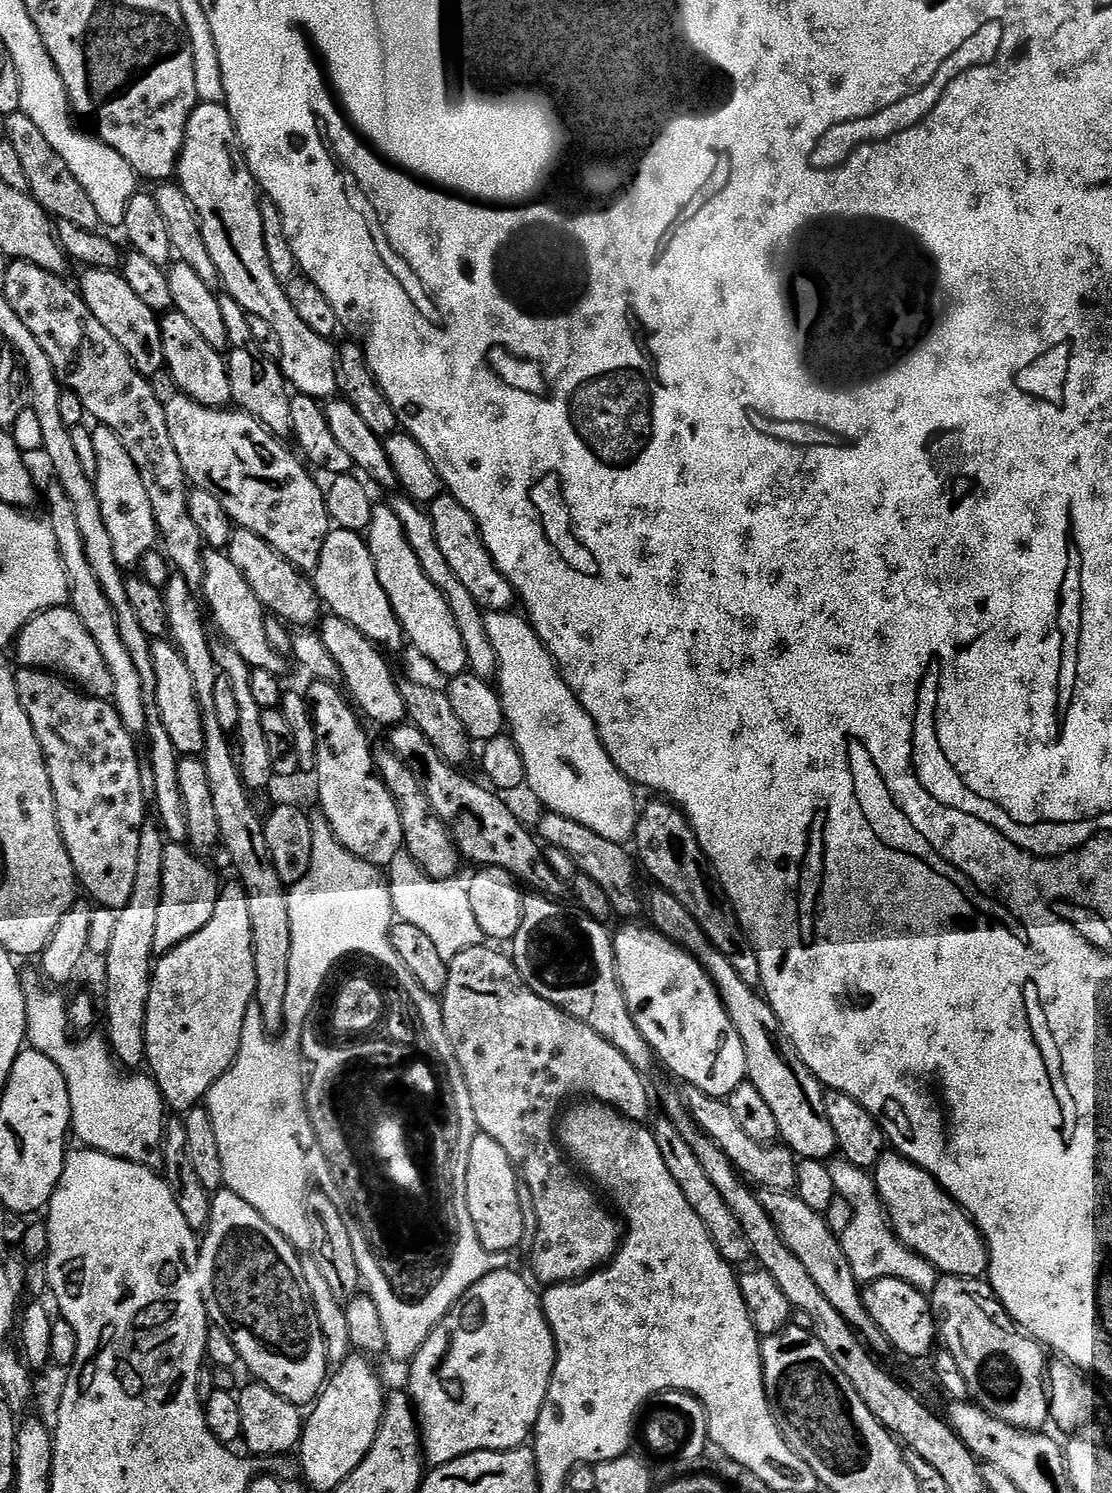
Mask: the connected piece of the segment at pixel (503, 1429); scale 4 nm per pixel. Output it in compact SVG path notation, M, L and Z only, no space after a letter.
M515 1270L495 1271L486 1274L478 1283L463 1296L458 1306L452 1308L444 1320L437 1324L432 1332L421 1344L415 1356L410 1361L412 1369L408 1372L407 1391L412 1397L418 1417L418 1427L422 1437L422 1452L429 1465L445 1464L459 1456L465 1456L471 1452L505 1452L511 1448L521 1447L524 1440L533 1435L536 1423L540 1417L542 1406L548 1397L548 1387L552 1381L552 1371L556 1365L556 1340L552 1336L552 1327L544 1313L544 1305L541 1297L519 1276Z

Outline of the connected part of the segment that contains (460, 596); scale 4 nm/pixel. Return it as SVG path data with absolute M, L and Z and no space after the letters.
M396 494L390 500L390 506L394 514L398 514L398 522L402 522L406 538L430 582L434 582L436 589L444 595L450 610L454 614L454 622L458 622L458 630L462 634L462 642L466 642L466 658L468 659L467 671L473 672L478 678L489 682L497 679L500 667L498 666L498 654L494 654L494 642L490 642L490 634L486 634L485 613L480 604L470 598L470 590L458 582L454 570L446 563L446 557L442 555L442 549L438 547L438 538L434 538L434 526L431 515L415 500L408 499L403 494Z

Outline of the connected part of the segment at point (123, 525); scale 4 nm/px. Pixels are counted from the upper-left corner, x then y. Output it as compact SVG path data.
M96 426L91 433L94 454L98 454L98 470L94 477L98 502L102 502L102 518L106 518L106 530L110 530L110 538L114 542L114 558L118 558L118 566L122 569L139 569L146 554L158 544L154 510L150 507L146 486L142 486L142 474L138 474L134 458L130 458L126 446L122 446L122 438L118 438L114 430Z

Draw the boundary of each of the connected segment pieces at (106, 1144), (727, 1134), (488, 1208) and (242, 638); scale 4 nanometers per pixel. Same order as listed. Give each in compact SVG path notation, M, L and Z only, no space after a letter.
M33 970L33 972L24 972L22 976L22 983L24 985L24 1001L26 1002L26 1022L28 1023L28 1034L26 1037L27 1043L31 1047L38 1049L42 1054L46 1054L46 1058L50 1058L50 1062L54 1062L54 1066L58 1066L58 1070L62 1070L62 1074L66 1078L66 1086L68 1087L68 1093L70 1094L70 1110L72 1111L72 1126L71 1131L81 1140L81 1145L87 1146L89 1149L97 1152L105 1152L111 1156L117 1156L123 1160L133 1160L136 1164L144 1164L147 1168L153 1170L163 1169L164 1166L164 1125L166 1123L166 1105L164 1099L160 1096L160 1091L156 1085L155 1080L151 1075L143 1074L144 1076L136 1076L140 1074L129 1074L127 1071L122 1070L121 1065L118 1063L115 1056L112 1055L112 1049L103 1035L94 1036L95 1034L85 1035L85 1040L71 1040L68 1037L70 1035L70 1027L68 1023L68 1004L66 1000L59 996L59 991L53 990L51 987L46 986L45 981L42 979L39 971Z
M692 1084L685 1085L682 1090L681 1097L699 1129L719 1145L743 1175L746 1175L751 1181L756 1180L764 1184L763 1187L770 1190L789 1191L791 1189L795 1183L797 1161L795 1155L787 1147L772 1148L776 1146L767 1146L761 1141L750 1138L742 1130L738 1120L734 1118L727 1101L719 1097L712 1097Z
M480 1134L466 1153L466 1202L482 1246L488 1252L512 1252L523 1242L523 1220L518 1206L518 1168L494 1142L494 1138Z
M205 551L202 600L210 613L214 628L214 623L216 623L217 630L224 635L221 637L230 646L234 646L238 654L242 654L249 668L270 670L270 674L279 677L283 677L289 671L289 661L286 656L274 650L273 646L270 646L269 639L266 638L266 626L264 625L266 610L262 602L258 602L258 594L250 590L250 582L246 582L246 578L242 578L242 570L238 570L238 566L230 562L227 551Z

